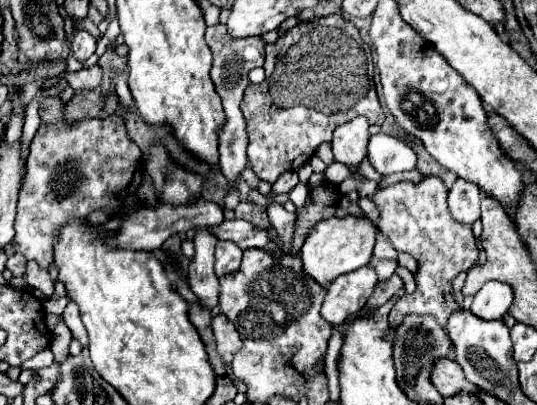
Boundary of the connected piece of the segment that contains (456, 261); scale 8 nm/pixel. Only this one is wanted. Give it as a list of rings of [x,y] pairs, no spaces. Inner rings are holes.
[[[426,177],[418,185],[408,181],[394,183],[388,187],[380,187],[374,193],[374,203],[380,209],[380,233],[392,243],[396,251],[412,255],[418,263],[416,291],[412,295],[404,295],[400,301],[394,303],[388,315],[392,327],[400,325],[406,313],[430,313],[438,319],[440,325],[446,325],[452,311],[460,309],[460,305],[456,305],[452,299],[450,281],[460,271],[468,271],[474,265],[478,257],[478,247],[472,235],[472,227],[460,225],[450,217],[446,193],[448,189],[438,177]]]

